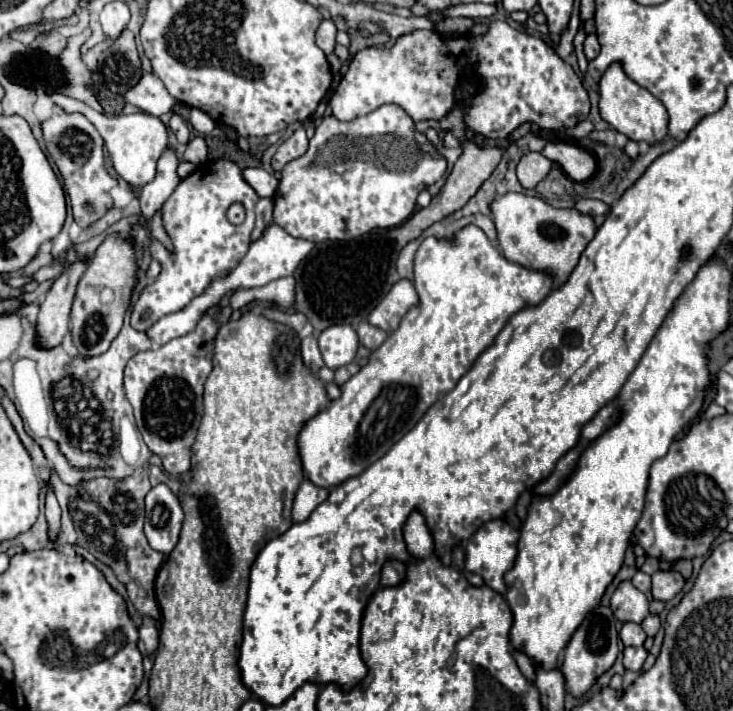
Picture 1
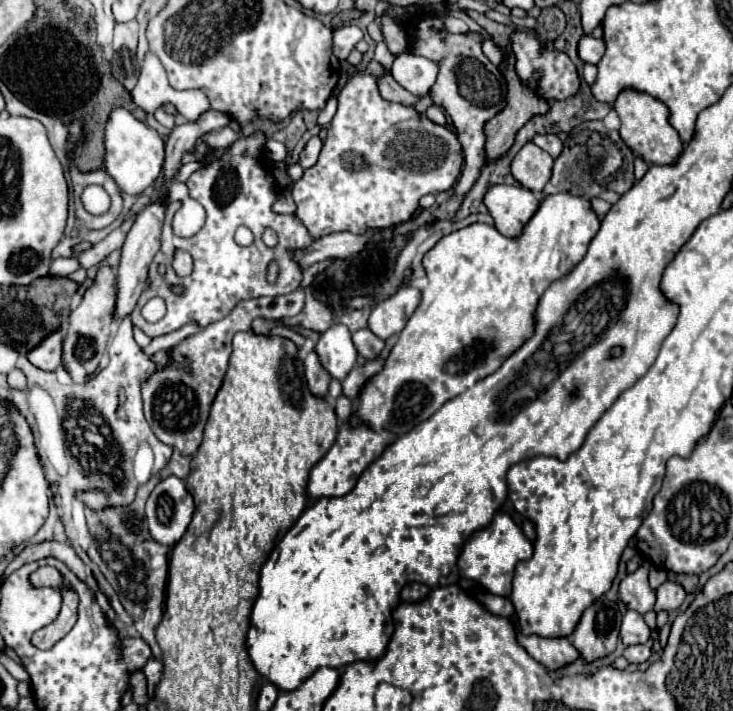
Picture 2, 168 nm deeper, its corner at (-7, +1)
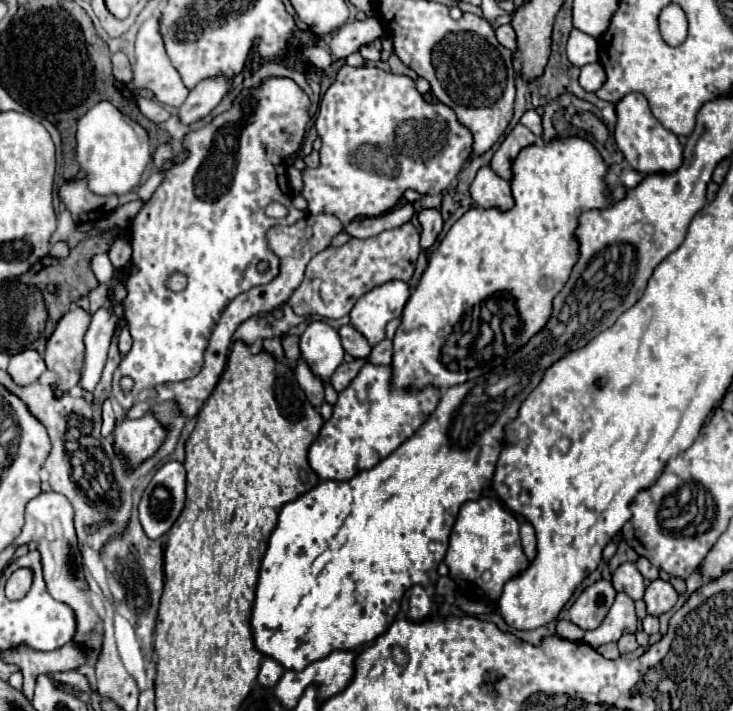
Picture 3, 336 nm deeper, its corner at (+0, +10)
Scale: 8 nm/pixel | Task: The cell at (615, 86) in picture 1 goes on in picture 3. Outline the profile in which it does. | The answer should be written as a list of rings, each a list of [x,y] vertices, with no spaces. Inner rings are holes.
[[[627,94],[621,102],[615,104],[617,108],[617,126],[615,126],[615,140],[619,150],[625,156],[625,162],[643,176],[649,174],[671,174],[683,162],[683,146],[677,136],[661,126],[661,122],[651,114],[649,102],[643,94]]]

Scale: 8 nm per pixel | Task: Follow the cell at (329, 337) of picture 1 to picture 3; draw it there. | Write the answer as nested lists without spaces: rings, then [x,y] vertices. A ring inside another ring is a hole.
[[[319,320],[305,328],[299,338],[299,348],[309,370],[321,380],[329,380],[345,356],[337,330]]]

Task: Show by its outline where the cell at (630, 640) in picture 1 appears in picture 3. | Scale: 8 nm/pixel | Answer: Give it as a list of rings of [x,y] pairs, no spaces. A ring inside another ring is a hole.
[[[619,592],[605,620],[595,630],[587,630],[583,642],[587,642],[593,648],[599,648],[601,644],[617,642],[623,634],[635,630],[637,630],[637,616],[635,616],[633,600],[625,596],[625,592]]]

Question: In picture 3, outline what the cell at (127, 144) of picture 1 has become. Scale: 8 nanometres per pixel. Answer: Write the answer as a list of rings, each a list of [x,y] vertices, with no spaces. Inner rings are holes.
[[[111,102],[95,104],[81,120],[77,122],[77,162],[79,168],[85,172],[87,188],[97,196],[109,194],[127,194],[139,186],[141,174],[151,160],[149,138],[147,132],[133,122],[131,118],[123,116]]]

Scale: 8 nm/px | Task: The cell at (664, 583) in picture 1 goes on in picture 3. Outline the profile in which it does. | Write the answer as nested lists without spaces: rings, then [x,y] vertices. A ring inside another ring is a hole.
[[[655,580],[647,586],[645,596],[643,596],[645,604],[647,604],[647,614],[651,616],[661,616],[665,612],[669,612],[675,602],[677,602],[677,592],[669,582],[663,580]]]

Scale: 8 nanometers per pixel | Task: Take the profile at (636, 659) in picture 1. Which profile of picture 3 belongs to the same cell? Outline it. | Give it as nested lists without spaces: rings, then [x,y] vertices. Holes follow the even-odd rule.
[[[625,634],[625,636],[621,636],[621,640],[619,640],[619,652],[621,654],[629,654],[629,652],[633,652],[633,650],[637,650],[637,640],[635,640],[635,634]]]

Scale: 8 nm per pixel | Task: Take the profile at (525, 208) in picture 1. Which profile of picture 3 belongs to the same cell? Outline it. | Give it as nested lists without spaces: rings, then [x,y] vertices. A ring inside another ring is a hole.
[[[481,168],[475,180],[469,186],[471,198],[481,208],[501,208],[509,210],[513,206],[511,186],[507,180],[501,180],[491,168]]]

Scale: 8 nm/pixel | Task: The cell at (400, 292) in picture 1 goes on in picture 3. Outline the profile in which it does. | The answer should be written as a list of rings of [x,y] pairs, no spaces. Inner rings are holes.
[[[401,280],[385,282],[355,302],[353,310],[349,312],[349,324],[361,332],[371,346],[375,346],[385,338],[387,322],[401,316],[409,294],[409,284]]]

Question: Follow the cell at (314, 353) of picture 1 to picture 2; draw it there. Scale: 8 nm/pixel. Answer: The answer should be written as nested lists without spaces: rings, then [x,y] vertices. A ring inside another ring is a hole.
[[[310,351],[304,359],[304,373],[308,379],[308,387],[314,395],[326,397],[328,393],[328,383],[332,377],[328,377],[328,371],[324,369],[324,365],[320,365],[320,359],[316,357],[316,351]]]

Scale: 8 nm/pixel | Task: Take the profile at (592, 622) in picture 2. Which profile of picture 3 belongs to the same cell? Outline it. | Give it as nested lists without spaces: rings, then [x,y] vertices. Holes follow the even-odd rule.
[[[597,580],[595,584],[587,586],[573,606],[569,608],[571,622],[577,624],[583,630],[593,630],[597,628],[603,618],[607,616],[613,600],[615,600],[615,588],[609,580]]]

